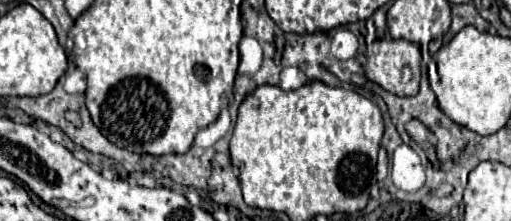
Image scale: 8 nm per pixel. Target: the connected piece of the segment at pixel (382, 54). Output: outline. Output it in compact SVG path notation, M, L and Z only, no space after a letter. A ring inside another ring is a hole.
M389 33L382 39L377 39L371 46L367 46L367 64L365 74L371 82L377 82L387 92L397 96L415 96L419 92L421 80L421 52L409 40L393 39Z

